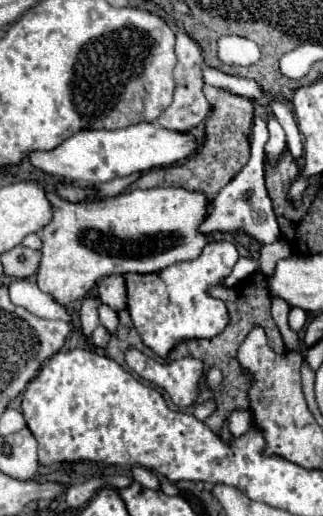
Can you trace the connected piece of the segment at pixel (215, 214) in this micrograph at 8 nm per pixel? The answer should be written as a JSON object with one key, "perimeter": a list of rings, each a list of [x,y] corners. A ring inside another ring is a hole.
{"perimeter":[[[254,117],[254,139],[252,139],[252,155],[248,165],[216,195],[208,219],[202,223],[202,231],[206,233],[234,233],[242,231],[260,243],[276,243],[282,239],[276,215],[272,209],[272,199],[268,197],[266,185],[264,185],[264,151],[262,147],[268,141],[268,129],[266,123],[260,117]]]}

